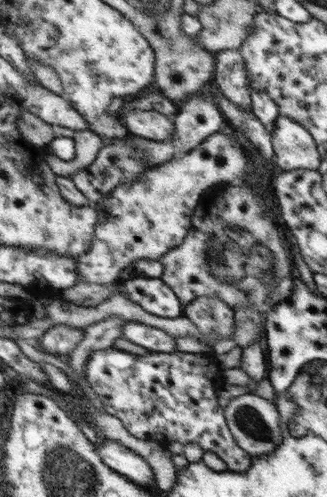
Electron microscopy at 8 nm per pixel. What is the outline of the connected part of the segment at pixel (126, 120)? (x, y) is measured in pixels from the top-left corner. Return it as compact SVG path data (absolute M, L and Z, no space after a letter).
M127 110L125 114L116 115L121 118L121 123L125 125L129 134L153 138L157 142L167 141L172 138L175 130L175 122L170 123L167 116L153 112L151 110Z

